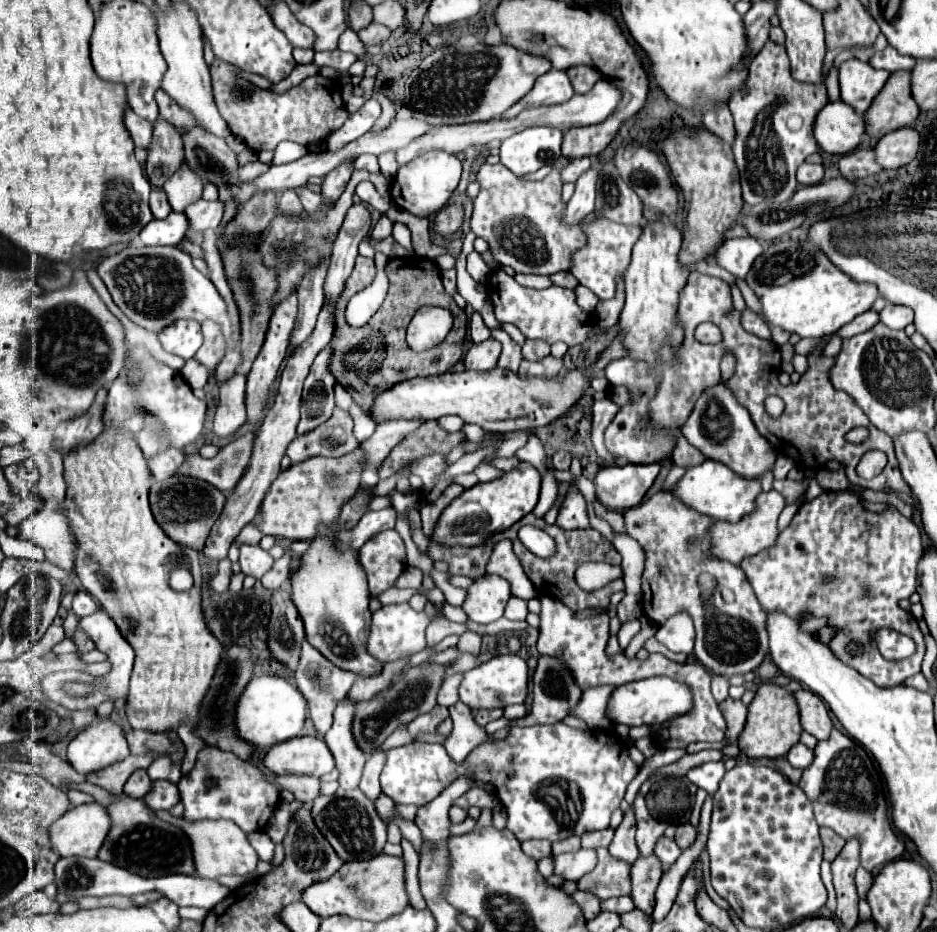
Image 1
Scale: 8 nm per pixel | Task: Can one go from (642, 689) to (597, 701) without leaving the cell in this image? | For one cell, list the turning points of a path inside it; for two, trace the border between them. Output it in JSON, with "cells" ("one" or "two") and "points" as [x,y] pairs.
{"cells":"two","points":[[613,726],[613,723],[607,718],[606,709],[614,687]]}

